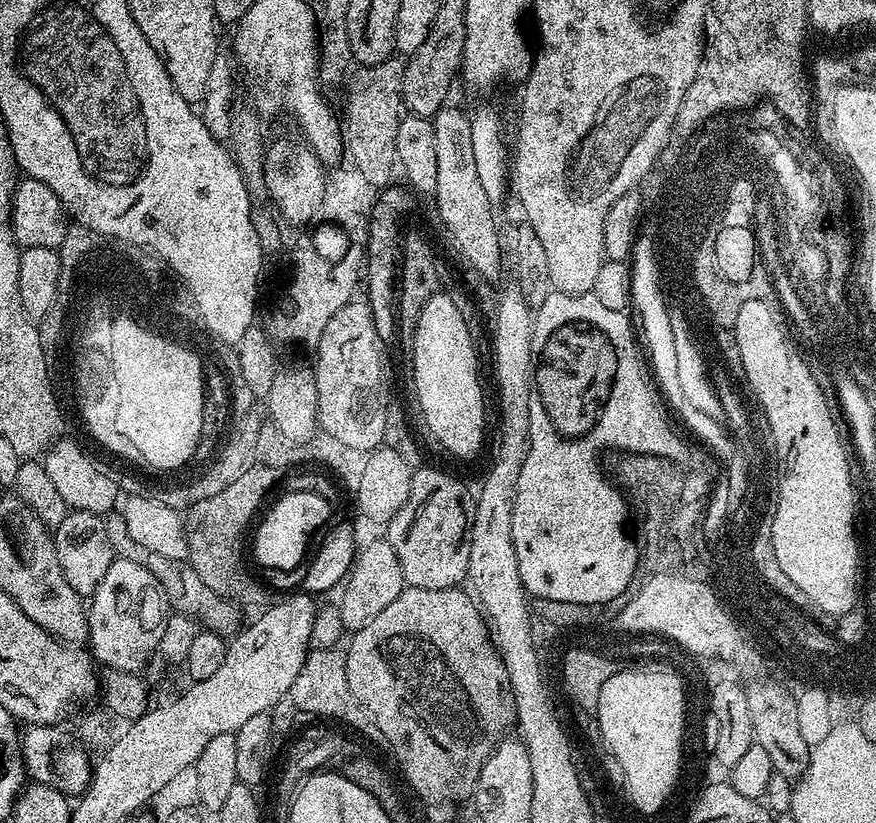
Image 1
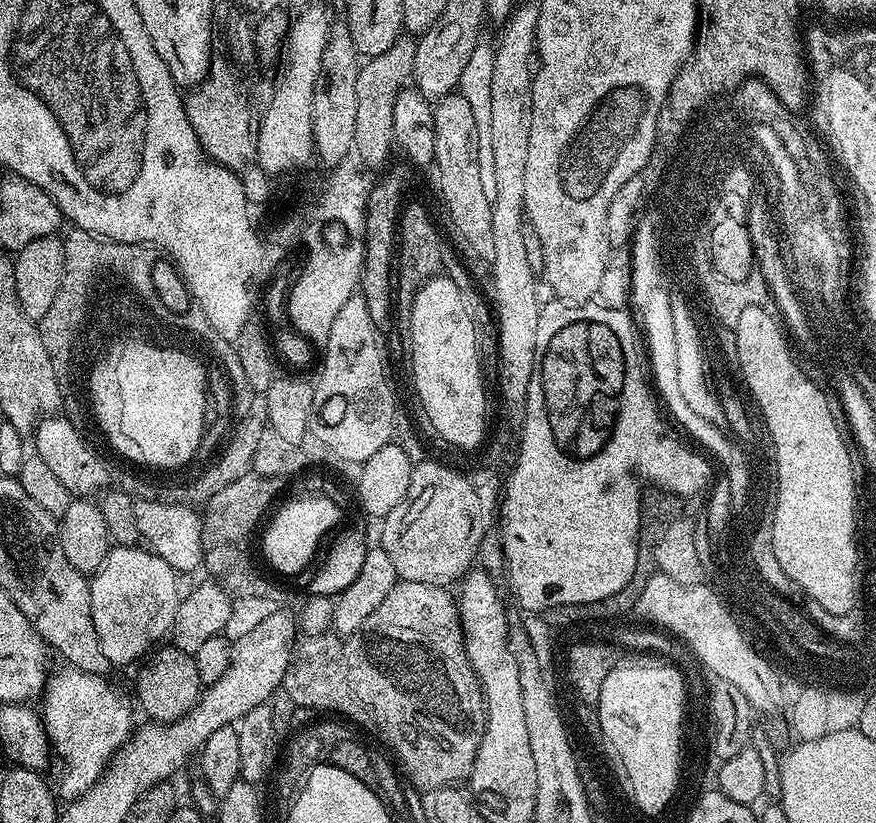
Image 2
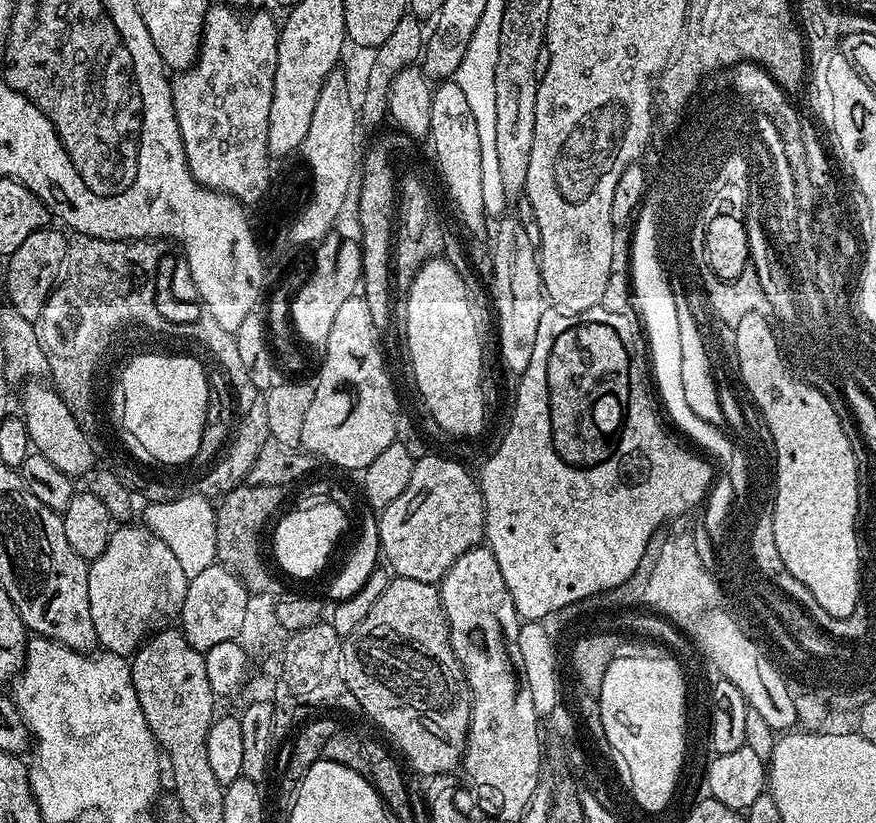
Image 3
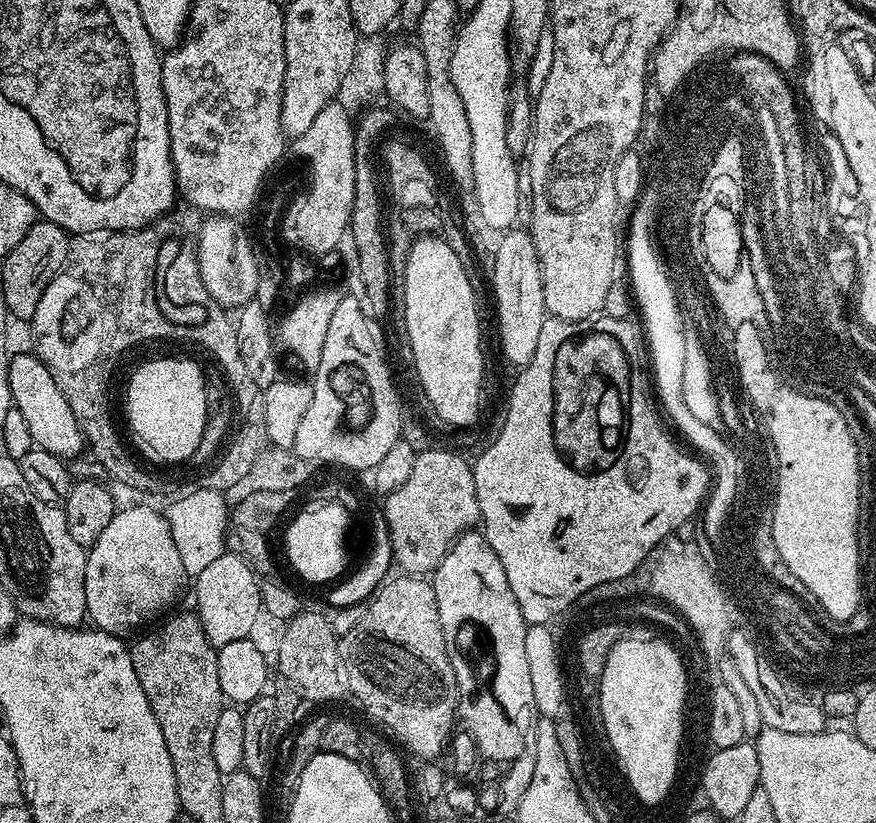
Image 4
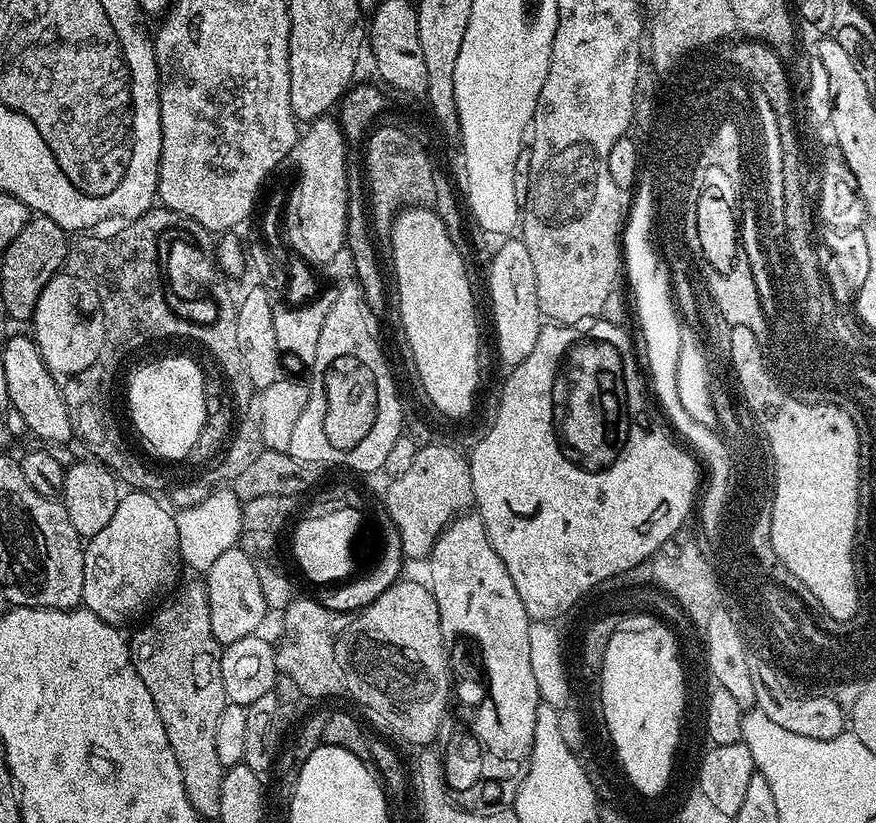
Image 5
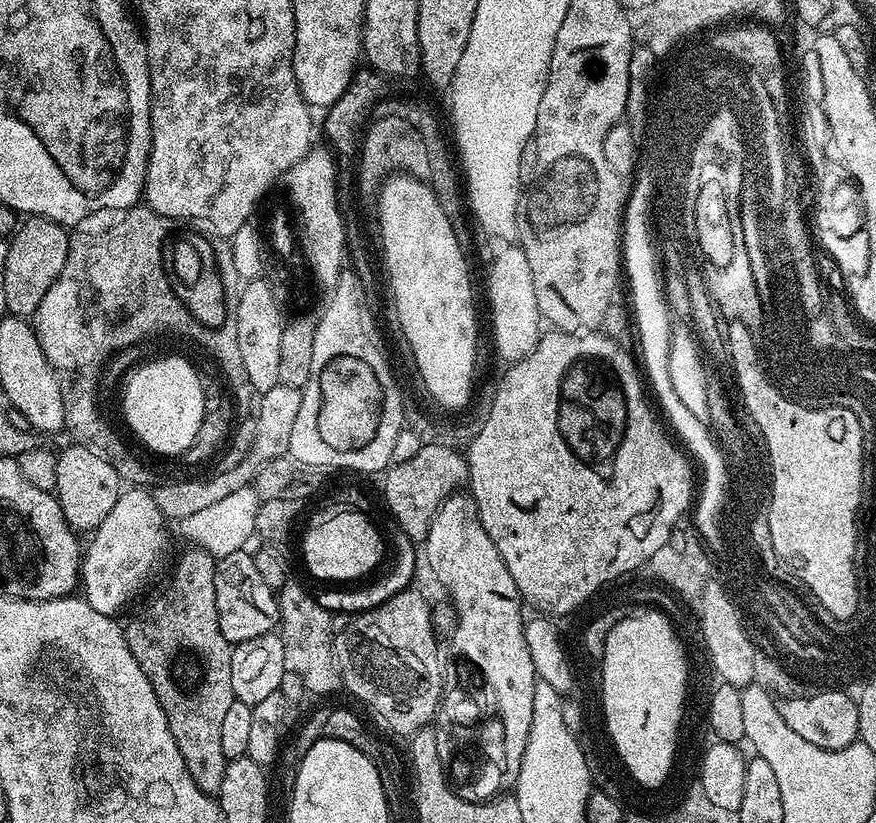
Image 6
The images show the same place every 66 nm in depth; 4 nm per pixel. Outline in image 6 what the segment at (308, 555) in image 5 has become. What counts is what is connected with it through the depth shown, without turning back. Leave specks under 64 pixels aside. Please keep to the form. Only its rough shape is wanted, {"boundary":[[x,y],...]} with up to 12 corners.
{"boundary":[[336,511],[300,544],[310,575],[356,582],[386,544],[367,511]]}

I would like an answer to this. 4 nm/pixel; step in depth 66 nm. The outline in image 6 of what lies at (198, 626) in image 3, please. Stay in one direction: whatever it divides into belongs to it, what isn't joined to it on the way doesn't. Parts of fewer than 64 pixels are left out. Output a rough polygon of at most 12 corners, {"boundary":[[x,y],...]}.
{"boundary":[[251,551],[217,559],[218,626],[233,646],[280,623]]}

